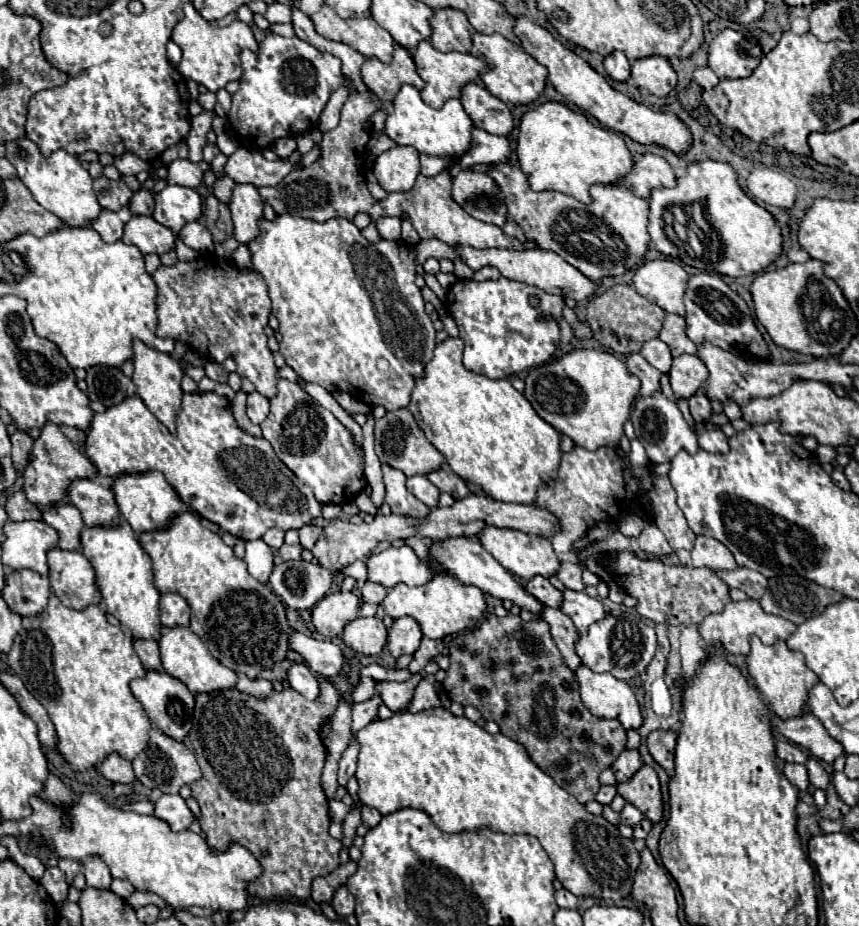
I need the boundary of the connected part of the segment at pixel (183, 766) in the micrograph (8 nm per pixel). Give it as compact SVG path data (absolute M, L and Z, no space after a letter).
M153 728L149 732L149 736L151 736L149 746L141 754L137 754L133 760L133 772L143 786L159 788L161 792L169 792L169 794L177 794L185 784L191 784L201 778L199 764L197 764L193 752L183 742L177 742L177 740L165 736L157 728Z

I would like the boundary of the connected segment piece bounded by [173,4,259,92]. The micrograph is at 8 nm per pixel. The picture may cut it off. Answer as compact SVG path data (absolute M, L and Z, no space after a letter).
M193 4L183 6L183 20L173 30L173 42L183 50L183 58L177 66L181 76L191 78L199 84L203 84L207 90L217 92L219 88L225 88L227 82L241 78L241 52L251 50L257 52L259 44L247 24L241 20L233 20L225 28L213 28L195 8Z

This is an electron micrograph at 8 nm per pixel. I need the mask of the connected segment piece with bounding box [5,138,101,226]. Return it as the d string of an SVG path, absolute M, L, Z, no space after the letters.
M19 138L15 142L5 144L5 158L17 168L21 182L31 190L33 198L67 226L87 226L101 214L101 206L91 186L89 172L79 164L79 160L65 150L57 150L51 156L43 156L37 146L29 138Z

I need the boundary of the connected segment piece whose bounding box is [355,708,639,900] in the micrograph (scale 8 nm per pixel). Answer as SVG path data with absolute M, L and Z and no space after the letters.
M431 708L431 710L425 710L425 712L417 712L417 714L397 712L397 716L393 716L389 720L373 720L367 728L363 728L357 734L357 740L361 744L357 772L355 772L355 776L359 780L359 800L363 804L371 806L371 808L377 808L383 816L385 814L391 814L395 810L401 810L401 808L417 808L417 810L423 810L425 814L429 814L433 818L435 826L439 826L443 832L449 832L449 834L453 834L453 832L473 832L473 830L483 830L483 828L487 828L491 832L503 832L503 834L531 834L531 836L539 838L543 850L551 858L551 862L555 866L557 880L563 884L563 888L567 888L569 892L573 892L577 898L591 896L591 898L603 898L603 900L621 900L621 898L631 896L633 878L635 878L635 872L637 872L637 866L639 866L639 852L635 850L633 840L623 838L619 834L617 826L609 824L603 816L589 814L585 810L585 806L581 806L575 800L573 794L569 794L561 786L557 786L555 780L549 774L545 774L541 768L537 768L531 762L531 758L527 756L527 750L521 744L517 744L515 740L503 736L501 732L499 734L489 734L489 732L485 732L481 726L477 726L475 722L471 722L465 716L453 716L445 708Z

